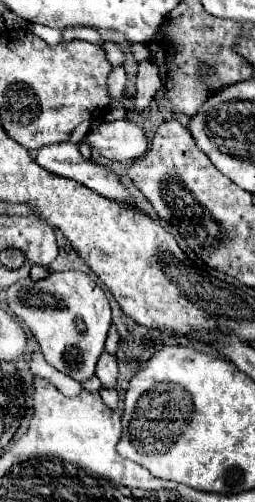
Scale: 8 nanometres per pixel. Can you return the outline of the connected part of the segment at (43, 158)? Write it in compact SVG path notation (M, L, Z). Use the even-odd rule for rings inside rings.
M65 141L65 143L53 143L53 145L49 145L49 147L45 145L43 149L37 151L35 161L37 161L41 167L45 167L47 171L51 171L51 173L55 173L55 175L59 175L59 177L73 179L73 181L77 181L77 183L81 183L81 185L85 185L85 187L89 187L89 189L101 193L103 197L109 197L111 201L121 201L123 205L133 205L133 207L135 207L129 189L127 189L127 187L123 185L123 181L113 173L113 169L109 169L109 167L97 163L95 159L85 159L85 157L81 155L77 143Z

